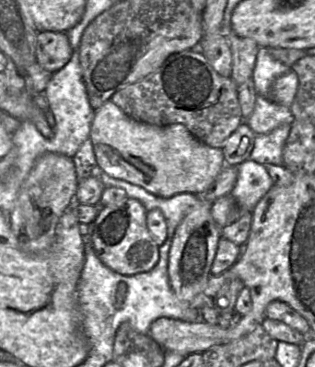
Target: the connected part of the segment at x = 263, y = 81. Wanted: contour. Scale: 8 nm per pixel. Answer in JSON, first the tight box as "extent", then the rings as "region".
{"extent":[252,48,290,97],"region":[[[260,48],[252,75],[257,95],[271,97],[274,81],[290,70],[290,67],[277,61],[267,48]]]}

